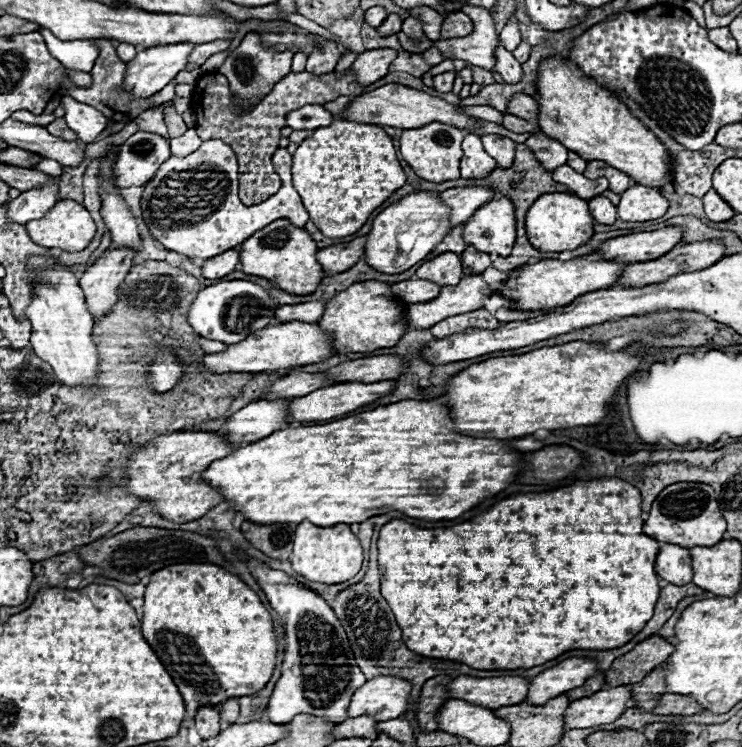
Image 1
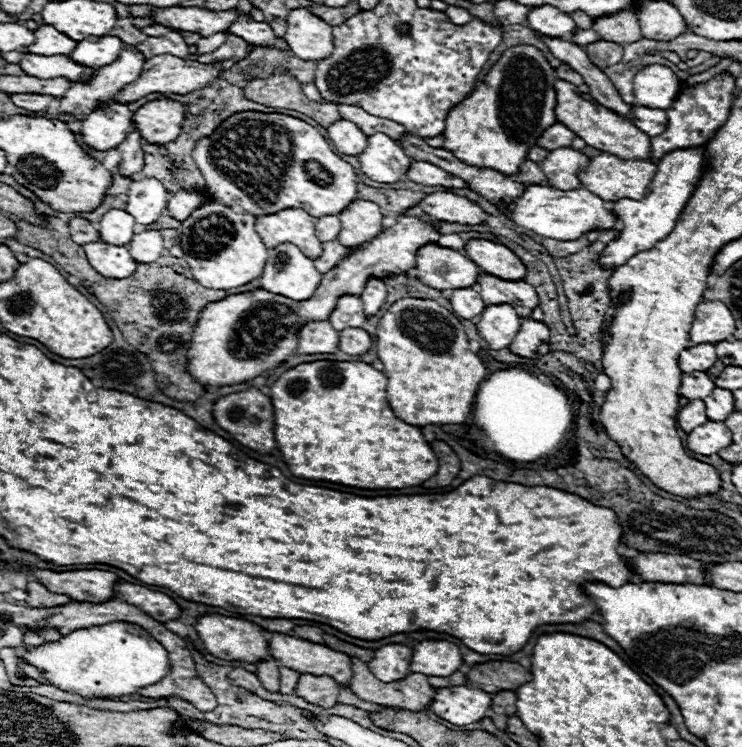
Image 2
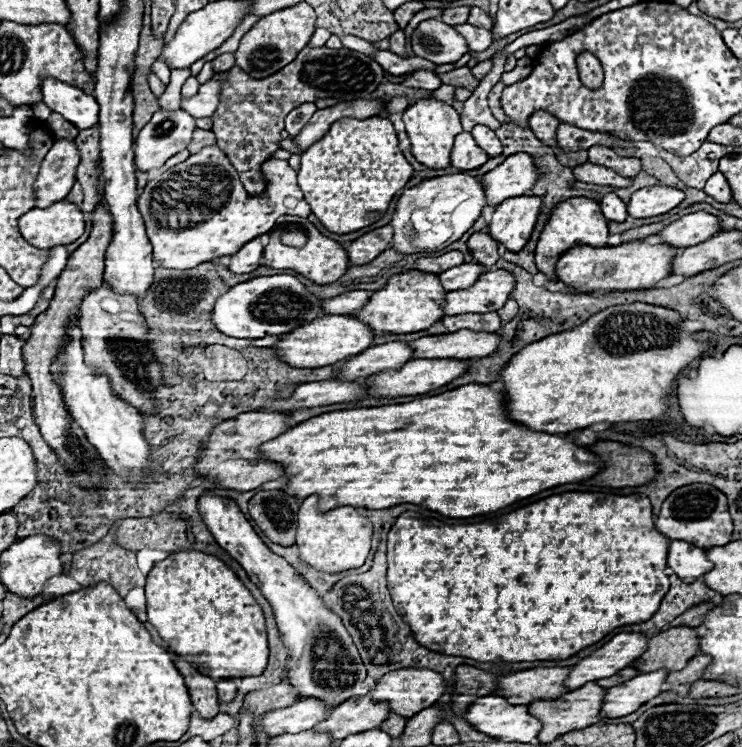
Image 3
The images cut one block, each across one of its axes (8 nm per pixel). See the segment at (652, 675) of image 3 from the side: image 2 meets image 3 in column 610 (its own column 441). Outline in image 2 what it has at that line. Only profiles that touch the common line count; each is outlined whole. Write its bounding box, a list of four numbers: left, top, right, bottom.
[430,686,490,726]

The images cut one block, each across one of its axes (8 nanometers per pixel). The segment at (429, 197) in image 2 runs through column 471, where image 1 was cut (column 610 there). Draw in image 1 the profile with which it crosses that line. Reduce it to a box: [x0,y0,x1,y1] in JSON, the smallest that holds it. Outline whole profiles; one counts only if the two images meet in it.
[588,196,618,224]

